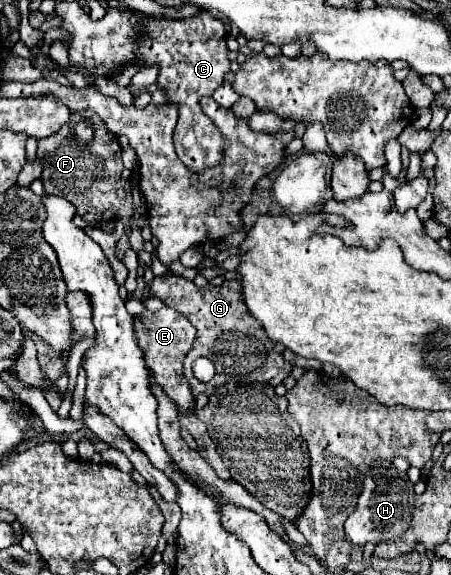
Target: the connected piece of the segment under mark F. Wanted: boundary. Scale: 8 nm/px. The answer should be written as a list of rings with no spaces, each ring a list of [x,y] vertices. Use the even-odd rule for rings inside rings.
[[[77,112],[71,114],[69,124],[55,132],[53,136],[39,138],[37,140],[37,156],[43,162],[43,174],[41,180],[45,184],[45,192],[53,196],[63,196],[71,204],[75,204],[77,214],[87,220],[87,224],[99,224],[101,220],[111,218],[123,218],[125,232],[129,232],[129,216],[133,214],[131,196],[119,196],[117,192],[123,188],[121,172],[121,146],[113,132],[109,132],[101,118],[97,118],[93,112]],[[79,122],[89,122],[95,128],[95,136],[87,144],[79,144],[73,136],[73,128]]]

